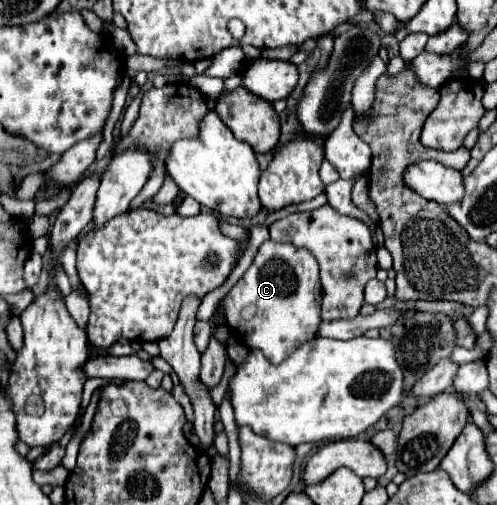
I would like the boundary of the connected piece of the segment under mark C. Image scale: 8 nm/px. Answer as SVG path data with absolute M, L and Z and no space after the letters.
M272 240L260 246L252 266L244 272L238 284L222 300L226 324L234 330L236 338L242 340L242 344L248 350L262 350L272 364L280 364L294 350L298 350L298 346L318 336L318 324L322 322L320 304L322 304L322 284L318 276L316 258L304 248L296 248L292 244L278 244Z

